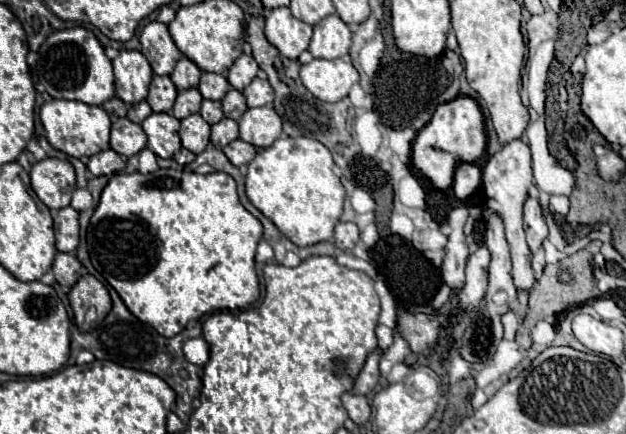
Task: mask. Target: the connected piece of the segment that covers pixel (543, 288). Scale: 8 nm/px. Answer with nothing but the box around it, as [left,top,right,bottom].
[528,242,602,320]

